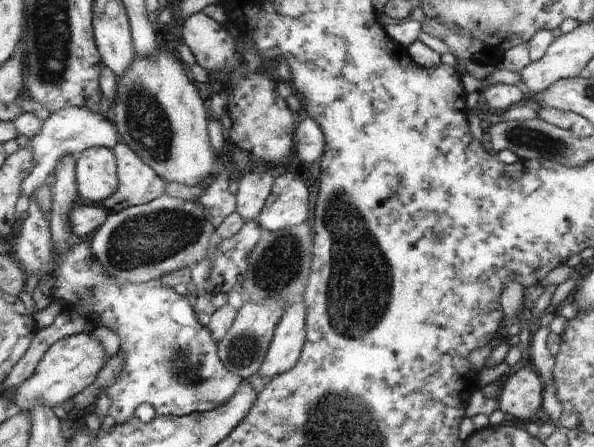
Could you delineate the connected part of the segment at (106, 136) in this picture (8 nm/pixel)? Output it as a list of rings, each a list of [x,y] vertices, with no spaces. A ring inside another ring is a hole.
[[[73,106],[61,109],[45,120],[40,133],[32,140],[32,155],[34,156],[34,169],[20,184],[20,194],[32,196],[35,190],[47,183],[47,177],[53,174],[54,168],[60,163],[63,156],[77,156],[80,152],[91,147],[107,147],[113,149],[121,142],[121,136],[117,132],[110,116],[104,117],[85,107]]]

